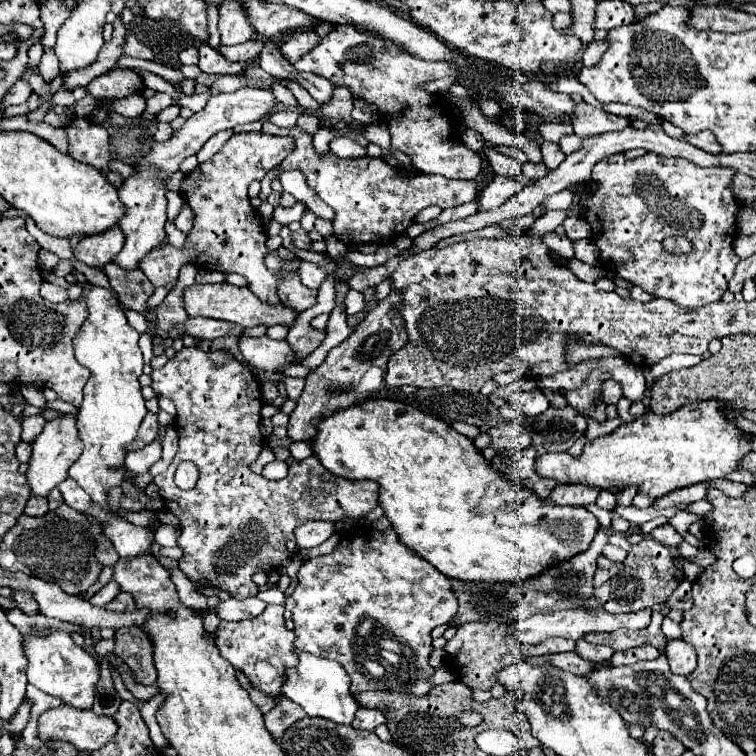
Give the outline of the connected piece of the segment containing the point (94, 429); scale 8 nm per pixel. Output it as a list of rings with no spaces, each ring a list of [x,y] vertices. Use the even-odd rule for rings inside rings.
[[[88,282],[80,286],[88,316],[76,332],[74,354],[76,360],[90,370],[90,378],[84,386],[84,400],[78,410],[78,432],[86,448],[76,464],[72,464],[70,478],[74,478],[90,494],[94,504],[108,510],[106,490],[124,480],[124,448],[136,438],[140,422],[148,412],[138,384],[144,360],[138,348],[140,334],[128,324],[118,306],[116,292]]]

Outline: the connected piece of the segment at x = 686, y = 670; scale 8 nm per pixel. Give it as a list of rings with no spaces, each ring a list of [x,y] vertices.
[[[670,640],[666,646],[666,658],[674,674],[688,676],[696,668],[696,652],[684,640]]]

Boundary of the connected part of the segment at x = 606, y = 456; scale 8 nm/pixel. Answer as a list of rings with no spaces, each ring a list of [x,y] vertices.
[[[690,402],[670,414],[646,412],[630,424],[618,426],[612,434],[596,438],[584,446],[582,456],[544,454],[536,458],[536,472],[560,484],[584,482],[600,488],[638,484],[642,494],[660,498],[678,488],[700,484],[706,480],[724,478],[738,470],[746,452],[750,452],[752,434],[738,428],[732,416],[726,416],[728,404]]]

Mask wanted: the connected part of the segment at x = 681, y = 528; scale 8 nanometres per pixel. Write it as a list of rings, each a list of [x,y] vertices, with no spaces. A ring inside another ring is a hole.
[[[680,510],[680,512],[670,520],[670,524],[674,526],[674,530],[676,530],[676,532],[680,532],[682,536],[688,532],[688,526],[690,526],[692,522],[704,522],[704,518],[702,518],[702,516],[698,516],[698,514],[690,514],[690,512]]]

